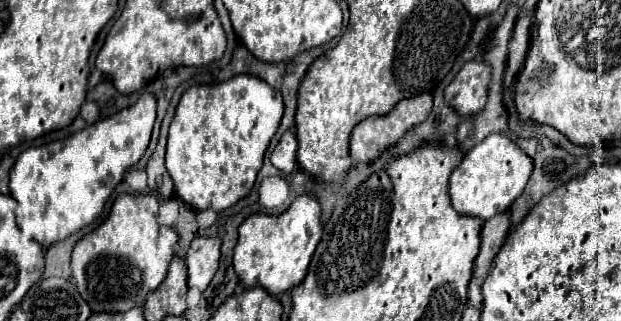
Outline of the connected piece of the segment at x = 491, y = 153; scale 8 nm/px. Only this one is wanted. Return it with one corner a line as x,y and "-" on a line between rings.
491,134
465,152
463,160
451,174
449,194
451,204
459,214
489,220
491,216
509,210
513,200
523,192
533,170
533,160
505,134

